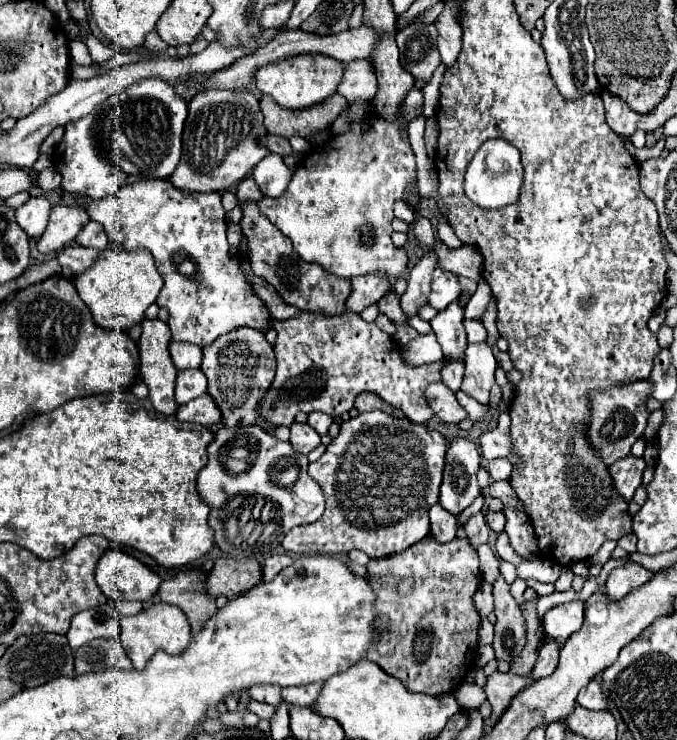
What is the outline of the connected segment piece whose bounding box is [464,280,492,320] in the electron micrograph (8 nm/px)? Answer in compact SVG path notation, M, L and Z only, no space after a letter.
M481 280L474 295L465 306L464 317L482 320L483 313L491 299L491 289L488 283L485 280Z

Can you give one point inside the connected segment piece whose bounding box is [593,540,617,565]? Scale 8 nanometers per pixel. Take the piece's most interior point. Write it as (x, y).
(604, 554)

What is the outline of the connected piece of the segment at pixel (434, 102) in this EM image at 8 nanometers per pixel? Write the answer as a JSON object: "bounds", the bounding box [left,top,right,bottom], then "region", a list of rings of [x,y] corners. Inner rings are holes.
{"bounds":[421,79,441,117],"region":[[[430,79],[430,81],[421,89],[423,91],[423,115],[433,117],[437,113],[439,105],[441,81]]]}

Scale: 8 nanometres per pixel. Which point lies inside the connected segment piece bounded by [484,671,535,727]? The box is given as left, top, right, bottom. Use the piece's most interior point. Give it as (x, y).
(501, 687)

